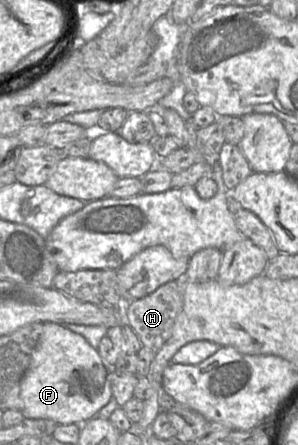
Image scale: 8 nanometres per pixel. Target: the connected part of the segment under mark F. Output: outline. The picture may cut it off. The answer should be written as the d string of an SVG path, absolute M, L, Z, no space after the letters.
M46 322L21 381L21 413L25 418L50 419L59 425L83 424L113 398L108 381L111 369L82 335L62 324Z

